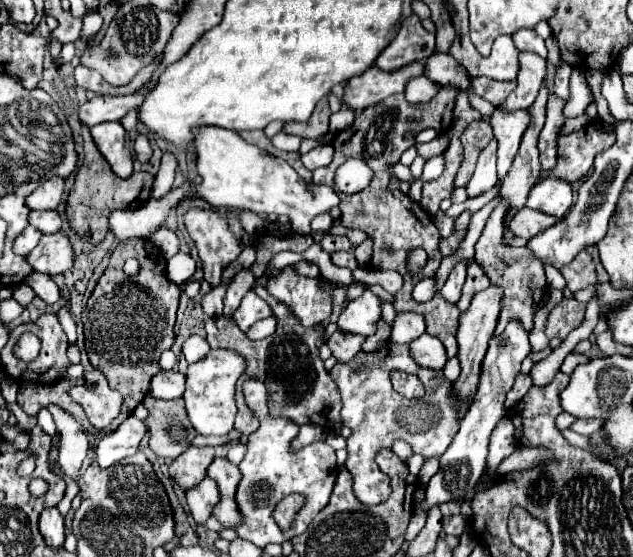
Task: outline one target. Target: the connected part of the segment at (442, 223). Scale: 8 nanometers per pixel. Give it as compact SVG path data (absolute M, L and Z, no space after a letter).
M437 212L435 218L433 218L433 222L439 228L439 232L441 232L443 238L447 238L447 234L451 234L451 230L453 230L453 218L445 216L443 212Z

